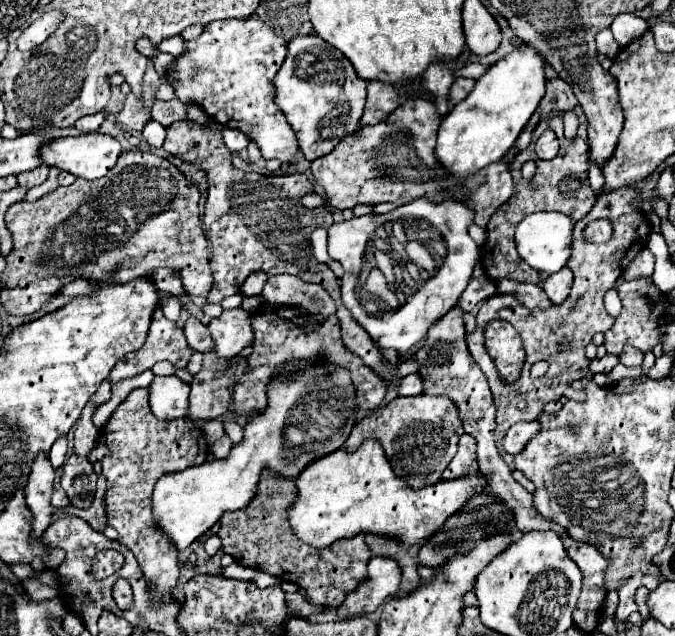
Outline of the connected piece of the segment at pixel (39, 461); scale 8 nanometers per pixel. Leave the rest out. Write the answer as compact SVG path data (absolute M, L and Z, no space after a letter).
M38 453L36 461L32 463L32 471L30 471L30 477L28 477L28 483L24 489L26 503L34 515L32 533L36 533L36 537L40 537L46 531L46 527L50 525L52 481L54 481L54 469L50 463L50 457L48 457L48 453Z

